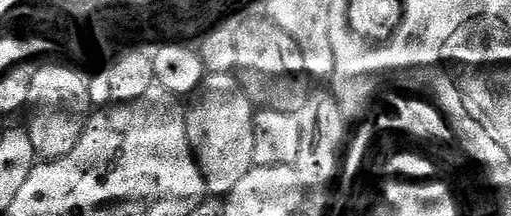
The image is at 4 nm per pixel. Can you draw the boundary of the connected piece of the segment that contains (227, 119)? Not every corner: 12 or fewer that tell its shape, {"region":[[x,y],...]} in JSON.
{"region":[[206,73],[187,132],[210,195],[254,167],[255,107],[236,73]]}

